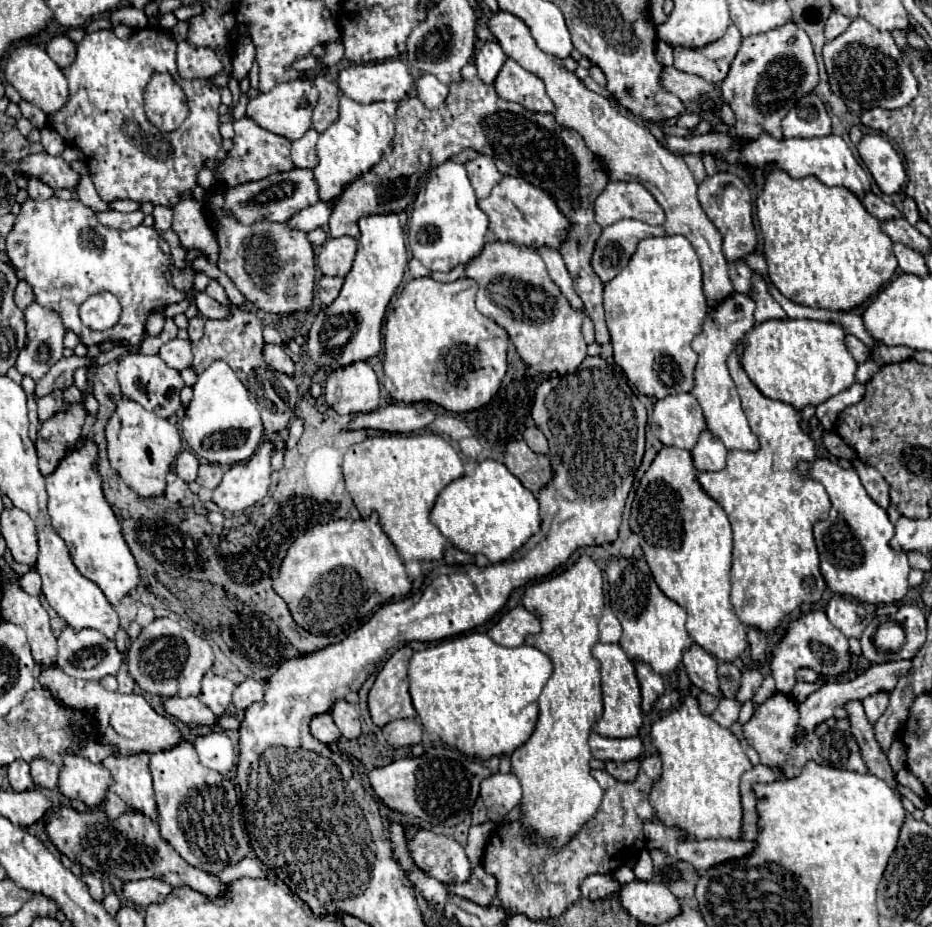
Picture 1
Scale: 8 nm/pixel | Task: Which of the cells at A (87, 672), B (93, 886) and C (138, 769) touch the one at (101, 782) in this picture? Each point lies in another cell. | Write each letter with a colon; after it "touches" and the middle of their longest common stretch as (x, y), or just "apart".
A: apart
B: apart
C: touches (110, 775)

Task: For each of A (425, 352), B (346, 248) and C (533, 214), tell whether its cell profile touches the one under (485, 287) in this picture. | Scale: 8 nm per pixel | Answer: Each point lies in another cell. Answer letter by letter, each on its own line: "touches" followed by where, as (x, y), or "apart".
A: touches (484, 314)
B: apart
C: touches (513, 242)

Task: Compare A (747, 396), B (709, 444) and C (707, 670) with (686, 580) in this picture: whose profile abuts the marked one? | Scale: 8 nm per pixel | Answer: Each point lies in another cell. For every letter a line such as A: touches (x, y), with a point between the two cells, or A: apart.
A: touches (732, 547)
B: touches (692, 461)
C: touches (706, 650)

